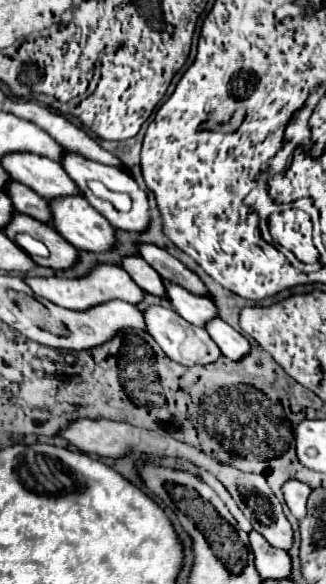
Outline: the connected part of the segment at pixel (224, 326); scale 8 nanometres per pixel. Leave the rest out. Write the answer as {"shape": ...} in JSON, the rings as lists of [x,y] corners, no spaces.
{"shape":[[[213,318],[207,324],[207,332],[215,340],[215,344],[221,348],[223,356],[233,362],[243,360],[251,352],[249,340],[241,332],[237,332],[233,326],[223,322],[221,318]]]}

